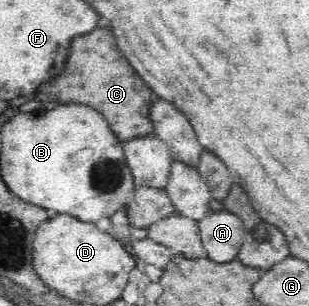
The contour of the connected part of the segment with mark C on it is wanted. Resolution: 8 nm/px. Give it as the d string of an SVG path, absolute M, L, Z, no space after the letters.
M97 28L91 34L77 36L71 44L69 62L65 64L63 74L55 78L53 90L39 90L37 100L57 100L61 104L95 104L93 108L101 110L122 142L154 134L154 124L149 114L151 92L119 52L111 28Z

